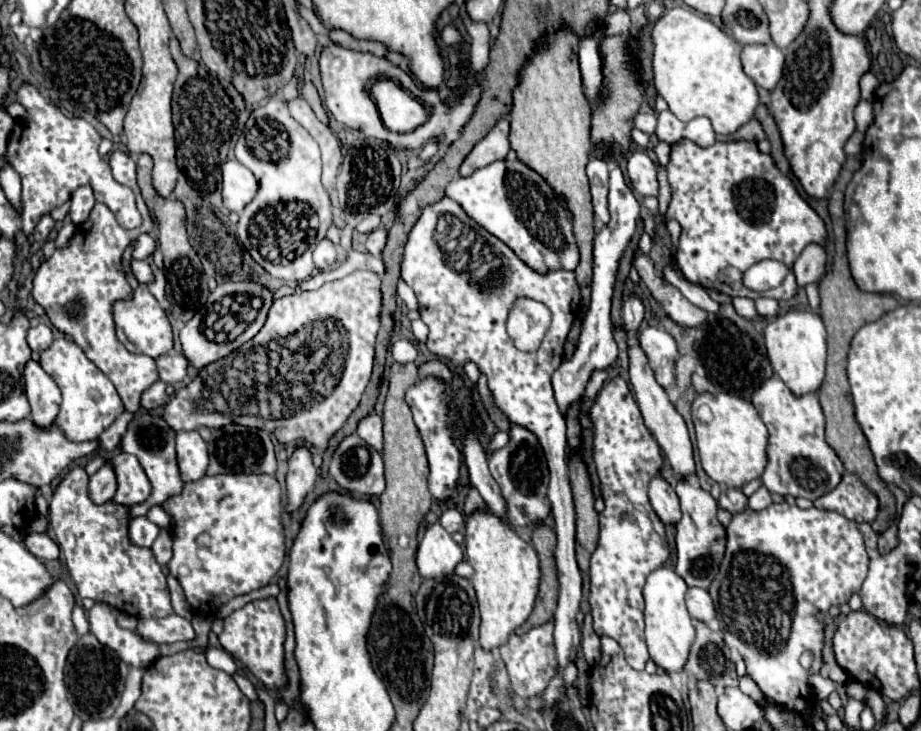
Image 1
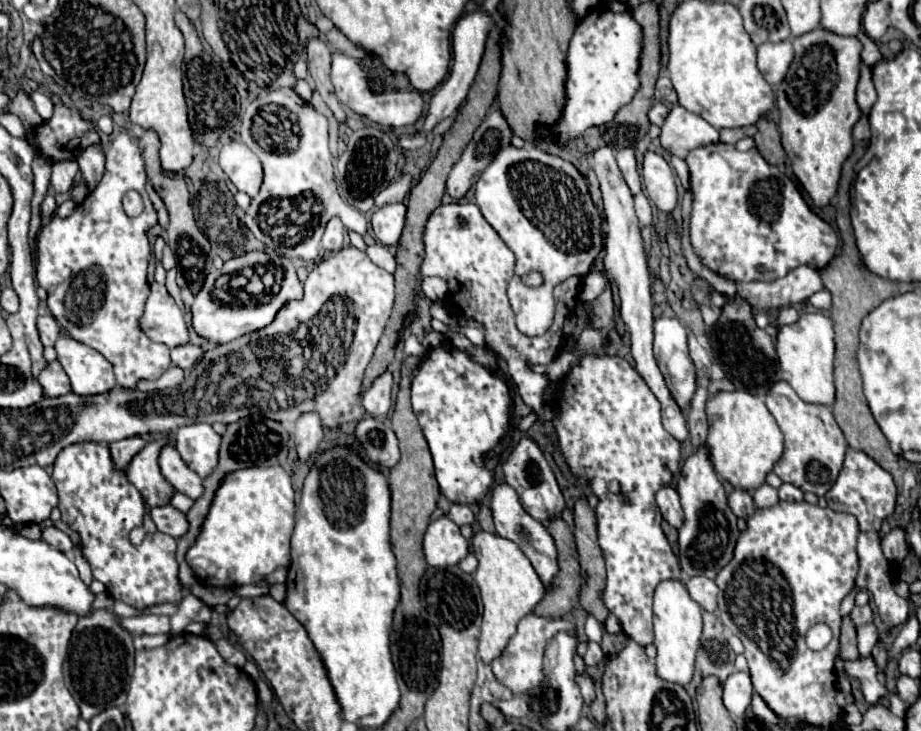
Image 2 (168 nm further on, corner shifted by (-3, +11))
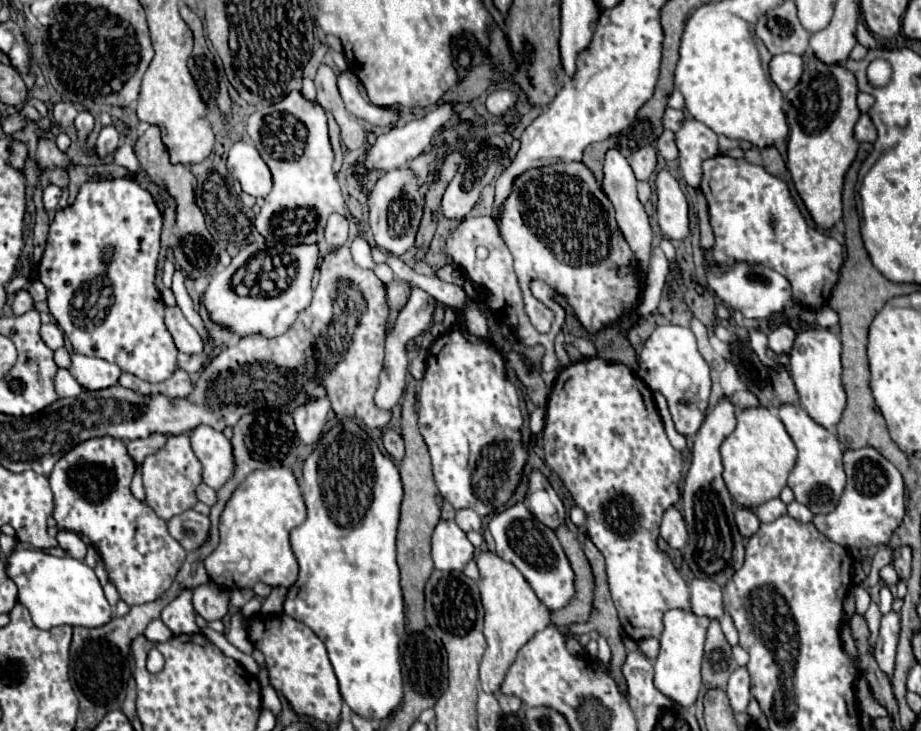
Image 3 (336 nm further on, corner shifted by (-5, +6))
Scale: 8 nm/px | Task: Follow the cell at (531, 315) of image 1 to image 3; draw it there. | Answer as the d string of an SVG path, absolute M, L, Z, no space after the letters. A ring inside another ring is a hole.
M569 162L569 164L549 164L543 168L533 168L523 172L521 176L515 178L511 194L501 206L501 216L497 218L497 228L511 250L515 258L515 274L523 292L523 304L525 312L533 324L533 328L541 334L551 330L553 324L553 310L549 310L543 302L531 296L529 292L529 282L533 278L539 278L547 282L551 288L555 288L559 294L567 296L569 304L575 308L575 314L579 322L589 330L597 332L605 324L617 320L623 312L631 310L639 298L641 298L641 286L637 278L617 276L617 266L629 264L631 252L629 246L625 244L621 230L617 228L615 222L615 212L613 206L609 204L607 196L603 190L597 186L591 170L583 162Z

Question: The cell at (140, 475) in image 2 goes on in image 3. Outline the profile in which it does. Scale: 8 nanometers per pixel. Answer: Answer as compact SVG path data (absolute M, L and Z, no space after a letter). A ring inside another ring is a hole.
M187 434L169 436L163 448L145 458L145 462L141 464L141 476L147 494L147 504L155 510L159 518L169 520L171 516L177 516L193 508L197 502L195 486L201 482L201 464L191 450L189 436Z

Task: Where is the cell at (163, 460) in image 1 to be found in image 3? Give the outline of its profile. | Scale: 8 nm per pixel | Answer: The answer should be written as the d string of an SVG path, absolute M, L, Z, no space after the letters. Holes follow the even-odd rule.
M199 484L195 492L197 492L197 500L201 500L201 502L203 502L203 504L207 504L207 506L213 506L213 504L217 502L215 490L213 490L213 488L209 488L207 484Z

